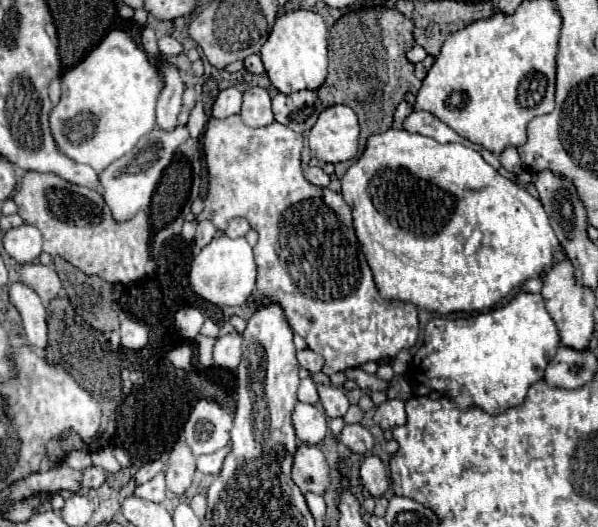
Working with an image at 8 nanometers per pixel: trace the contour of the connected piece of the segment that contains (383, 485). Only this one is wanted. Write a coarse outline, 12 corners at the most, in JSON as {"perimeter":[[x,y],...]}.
{"perimeter":[[378,456],[362,462],[362,486],[380,498],[390,486],[388,470]]}

